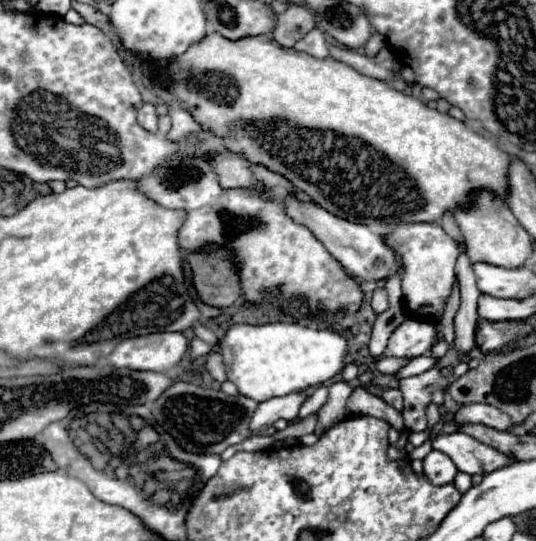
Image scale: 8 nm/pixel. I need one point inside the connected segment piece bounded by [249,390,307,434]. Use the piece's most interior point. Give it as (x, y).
(287, 407)

